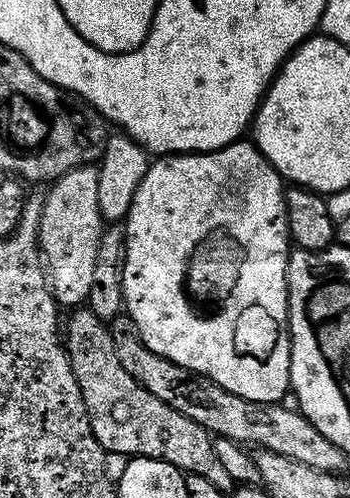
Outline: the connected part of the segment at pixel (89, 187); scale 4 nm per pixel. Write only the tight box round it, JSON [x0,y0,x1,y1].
[39,165,105,307]

